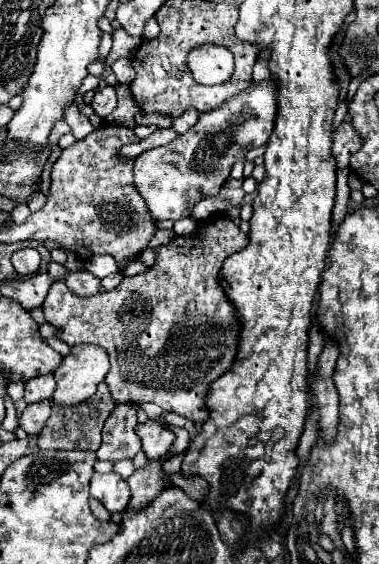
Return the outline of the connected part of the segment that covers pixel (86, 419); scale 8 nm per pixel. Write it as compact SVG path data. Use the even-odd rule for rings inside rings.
M101 383L97 387L97 393L73 407L67 405L59 405L51 401L51 417L45 423L41 435L39 435L39 449L87 449L87 451L97 451L101 445L101 429L105 419L111 415L111 411L115 409L115 401L111 399L109 387L105 383Z

